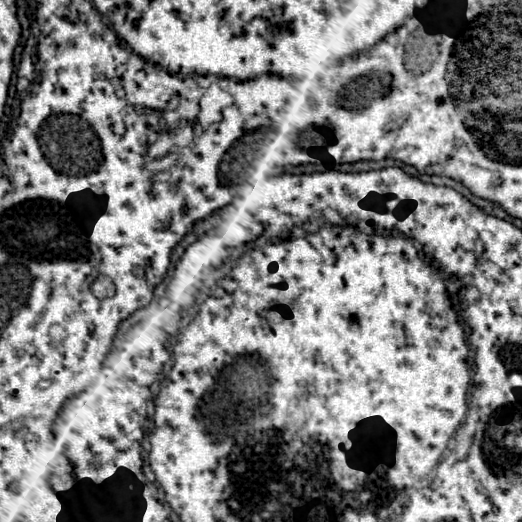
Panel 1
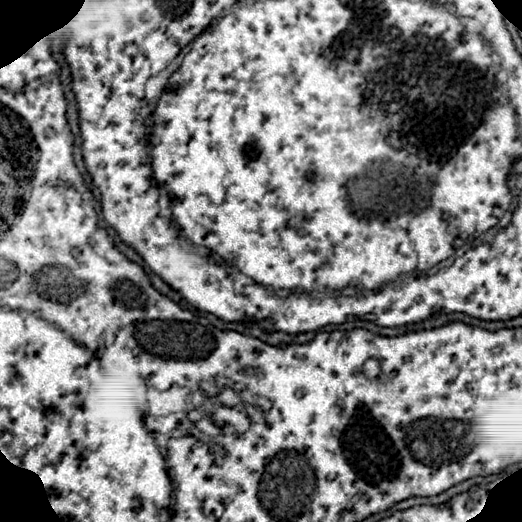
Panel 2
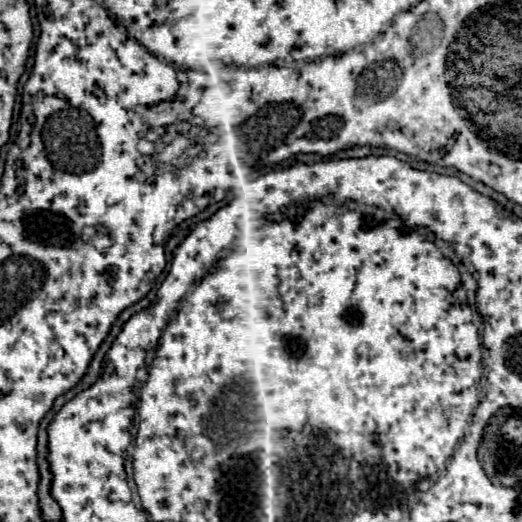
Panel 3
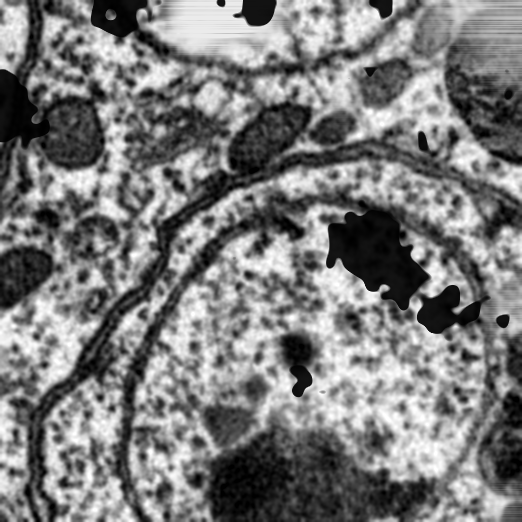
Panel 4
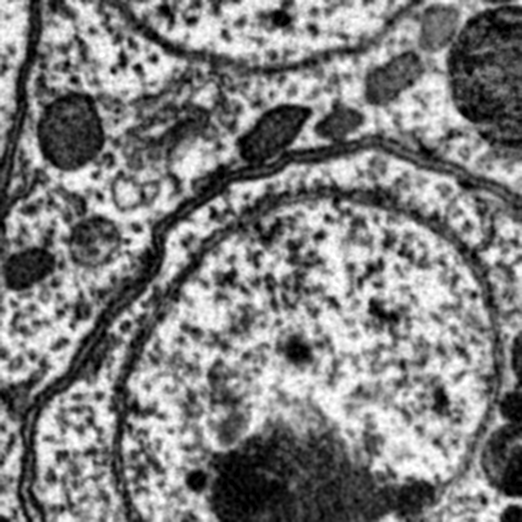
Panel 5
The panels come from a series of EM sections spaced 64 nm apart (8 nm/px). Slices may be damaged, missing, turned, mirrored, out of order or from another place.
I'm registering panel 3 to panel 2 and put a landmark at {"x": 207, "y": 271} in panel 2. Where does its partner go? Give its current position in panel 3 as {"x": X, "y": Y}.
{"x": 287, "y": 207}

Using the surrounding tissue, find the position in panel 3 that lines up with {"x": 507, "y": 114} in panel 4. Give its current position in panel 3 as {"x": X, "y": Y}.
{"x": 507, "y": 108}

